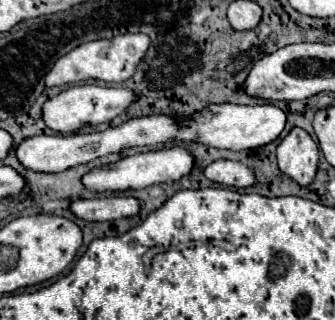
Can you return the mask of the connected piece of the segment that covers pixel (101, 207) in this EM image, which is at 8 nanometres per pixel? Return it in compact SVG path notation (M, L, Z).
M110 196L94 200L74 200L70 202L70 212L86 222L106 222L124 216L136 216L140 202L132 196Z

